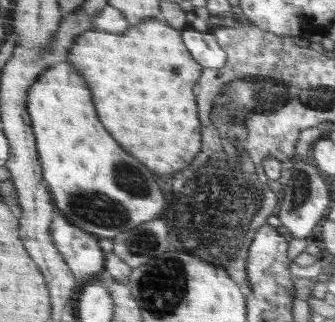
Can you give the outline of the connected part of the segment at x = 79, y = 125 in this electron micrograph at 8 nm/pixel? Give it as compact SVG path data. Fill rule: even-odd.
M66 58L59 64L53 64L28 93L45 178L50 188L53 188L53 196L61 208L61 214L70 218L73 224L81 224L83 230L103 238L117 238L119 234L139 228L149 220L165 216L165 208L169 208L169 196L165 196L161 180L157 180L157 176L141 160L125 152L125 148L111 136L111 132L99 120L89 82L71 60Z

